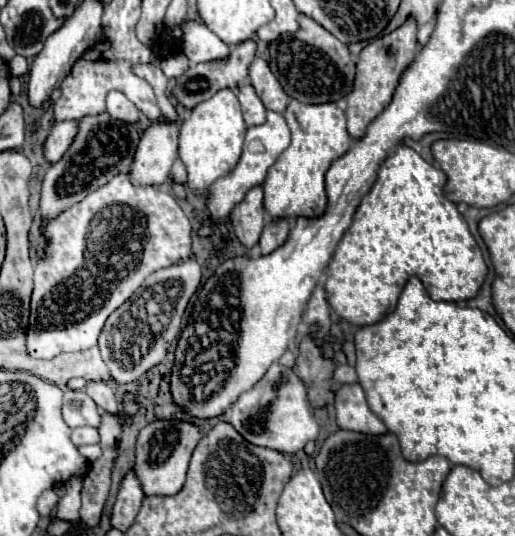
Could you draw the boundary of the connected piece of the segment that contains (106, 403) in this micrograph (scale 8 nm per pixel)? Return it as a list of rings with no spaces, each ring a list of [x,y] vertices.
[[[90,381],[88,385],[86,385],[86,393],[94,399],[94,403],[98,405],[98,407],[102,407],[104,411],[108,411],[108,413],[118,413],[118,399],[116,399],[116,395],[114,395],[114,391],[112,391],[112,387],[108,385],[108,383],[94,383],[94,381]]]

